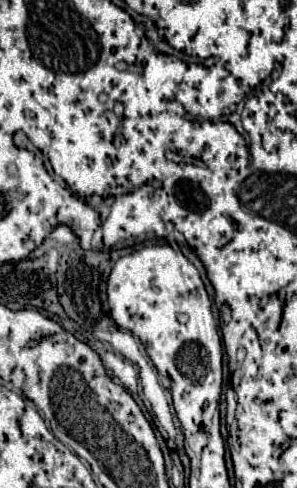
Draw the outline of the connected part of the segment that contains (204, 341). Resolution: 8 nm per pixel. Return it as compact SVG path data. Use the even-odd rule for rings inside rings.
M145 246L137 252L121 256L113 264L111 274L107 278L107 300L111 308L111 318L117 322L117 326L127 328L135 336L139 336L139 340L143 342L159 374L167 374L171 378L173 408L181 422L185 438L189 438L199 428L203 406L207 402L220 402L223 382L222 337L215 326L215 320L211 314L211 302L207 298L207 292L197 268L181 252L175 252L171 246ZM179 312L189 314L189 320L185 324L177 320Z

